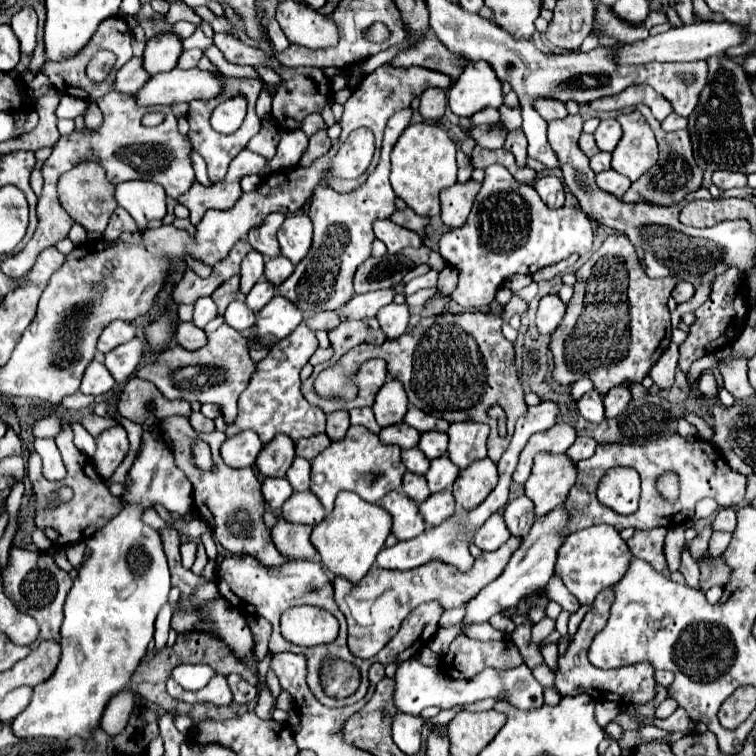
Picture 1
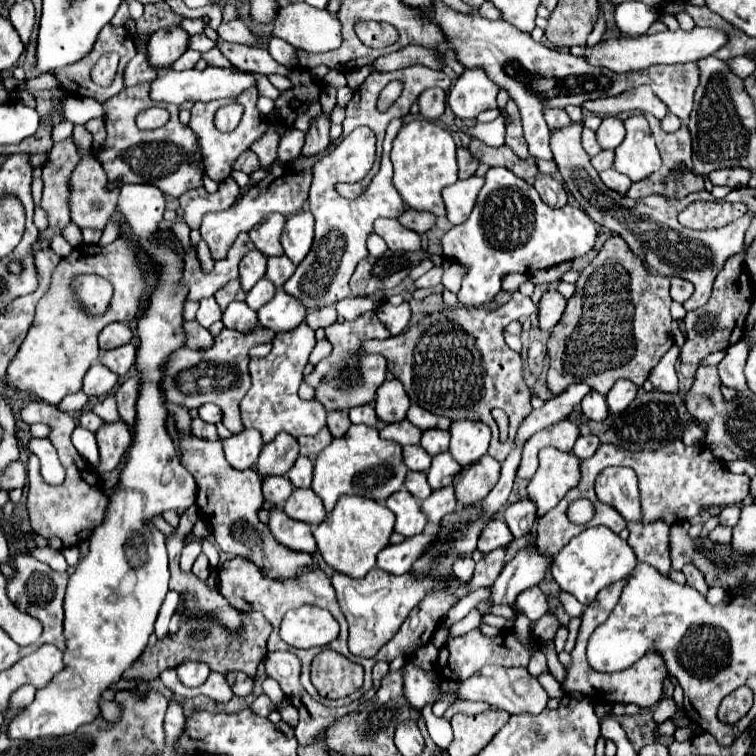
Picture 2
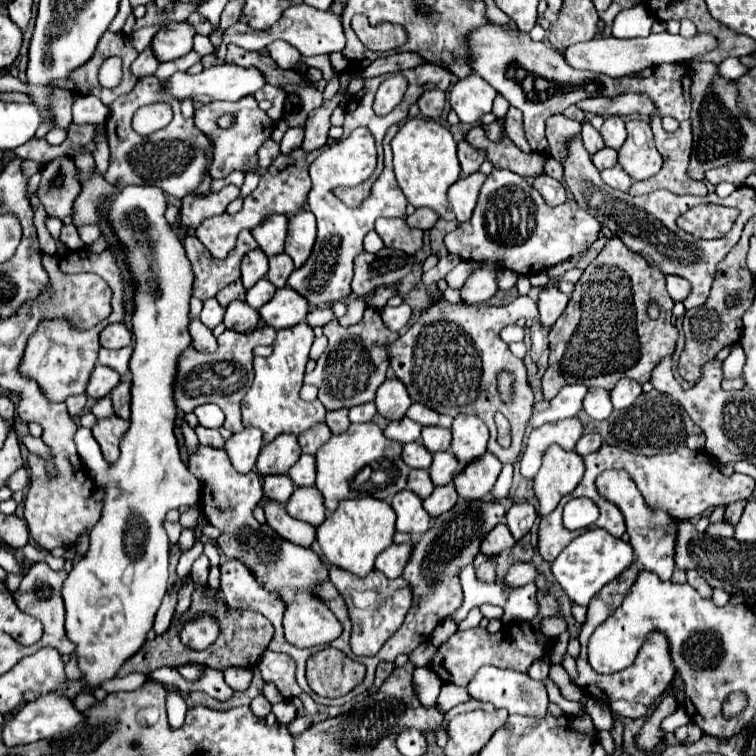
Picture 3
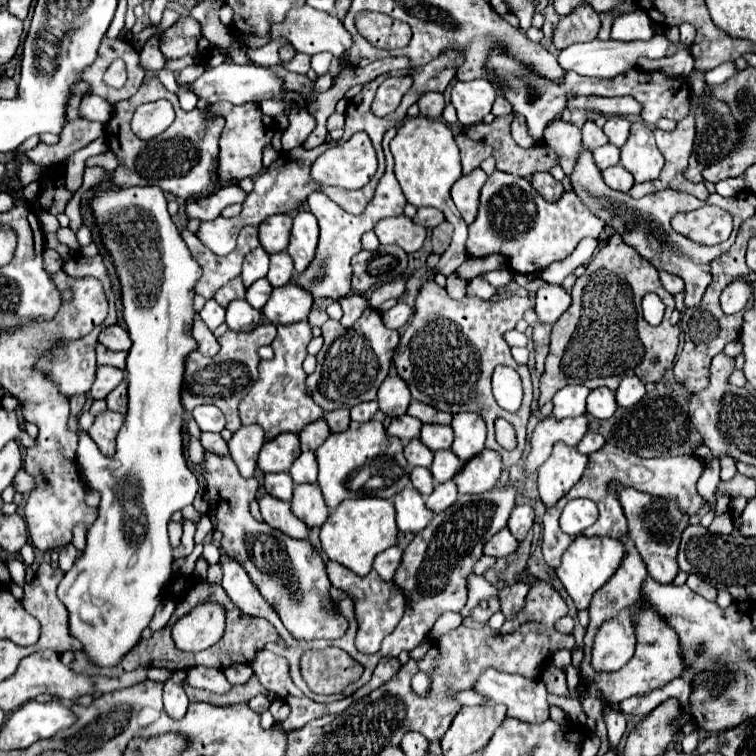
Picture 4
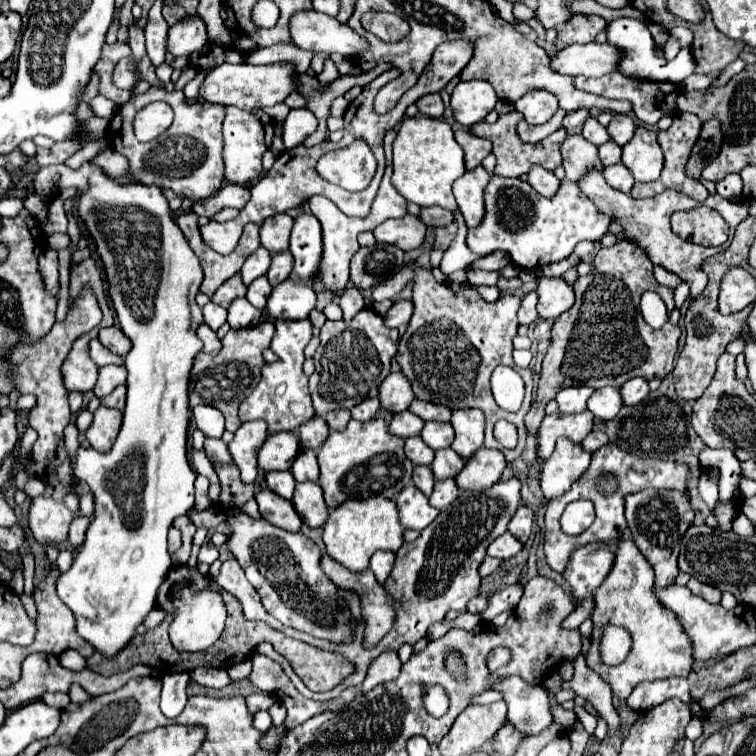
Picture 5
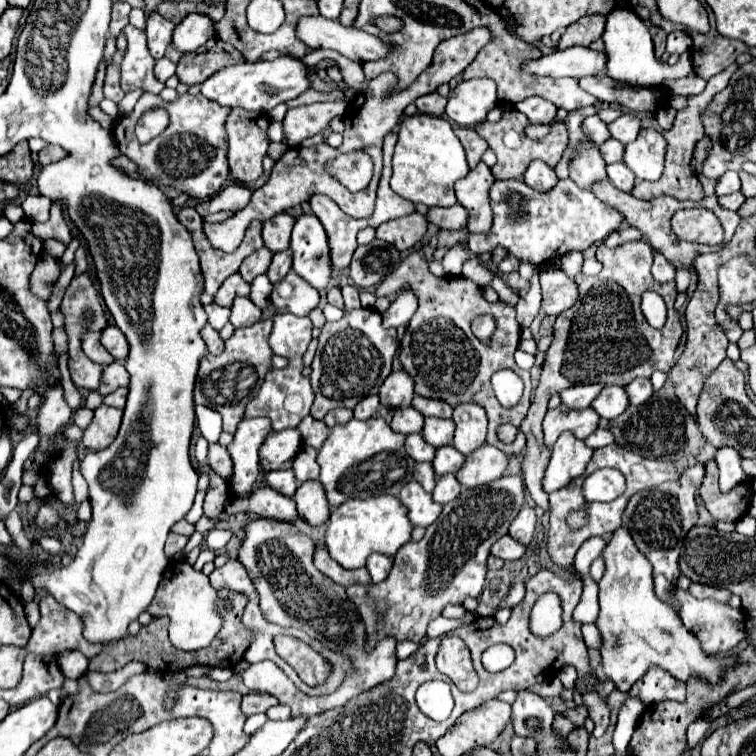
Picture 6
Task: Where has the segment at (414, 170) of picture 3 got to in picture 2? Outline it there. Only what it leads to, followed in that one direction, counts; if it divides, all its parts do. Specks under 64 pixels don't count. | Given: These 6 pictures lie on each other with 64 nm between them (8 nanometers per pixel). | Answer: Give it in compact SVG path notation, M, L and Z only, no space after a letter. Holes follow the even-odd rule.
M428 120L408 122L394 140L392 164L394 164L392 184L402 196L404 204L408 204L412 210L418 212L432 212L434 216L446 216L440 192L444 186L450 186L458 180L456 144L448 130Z

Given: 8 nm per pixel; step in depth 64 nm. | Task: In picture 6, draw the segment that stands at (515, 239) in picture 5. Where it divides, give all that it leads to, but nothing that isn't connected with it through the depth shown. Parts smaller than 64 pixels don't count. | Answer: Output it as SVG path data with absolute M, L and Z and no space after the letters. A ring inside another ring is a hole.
M568 178L558 180L552 192L546 194L532 190L522 180L496 180L490 188L490 206L494 214L492 228L486 234L468 234L468 248L474 254L486 254L496 246L504 246L520 262L528 260L532 264L552 262L572 250L586 250L624 222L614 208L608 208Z

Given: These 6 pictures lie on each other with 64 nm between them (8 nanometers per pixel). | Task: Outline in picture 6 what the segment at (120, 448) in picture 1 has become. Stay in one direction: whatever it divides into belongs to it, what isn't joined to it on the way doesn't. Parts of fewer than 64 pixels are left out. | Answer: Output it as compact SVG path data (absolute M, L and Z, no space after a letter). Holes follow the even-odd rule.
M102 404L100 408L94 410L94 420L84 430L82 444L88 450L104 450L104 448L108 448L114 442L116 434L118 434L120 420L122 420L122 410Z

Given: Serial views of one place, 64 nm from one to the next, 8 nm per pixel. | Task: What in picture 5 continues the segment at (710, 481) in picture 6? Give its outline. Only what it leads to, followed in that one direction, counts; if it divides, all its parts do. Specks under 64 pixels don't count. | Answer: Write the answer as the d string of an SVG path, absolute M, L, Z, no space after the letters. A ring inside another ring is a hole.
M724 502L724 504L716 504L716 520L718 520L718 530L730 530L732 528L732 520L736 516L736 502Z

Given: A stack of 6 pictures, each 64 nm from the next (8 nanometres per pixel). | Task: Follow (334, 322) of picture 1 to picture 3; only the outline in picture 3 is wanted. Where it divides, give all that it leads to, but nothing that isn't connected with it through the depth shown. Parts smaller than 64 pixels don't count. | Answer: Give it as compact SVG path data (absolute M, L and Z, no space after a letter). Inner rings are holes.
M316 308L312 312L308 312L306 316L306 322L316 328L316 326L326 326L330 320L334 318L334 312L330 308Z

